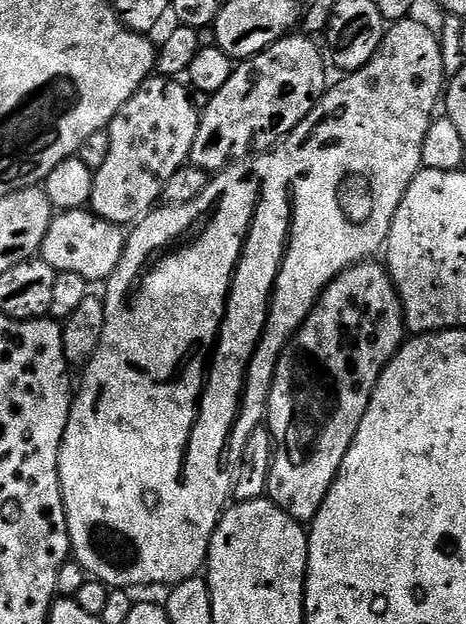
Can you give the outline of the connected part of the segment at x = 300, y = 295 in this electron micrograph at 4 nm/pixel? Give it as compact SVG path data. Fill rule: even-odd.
M406 19L394 21L388 26L385 41L381 44L381 49L373 58L371 63L367 63L359 71L344 74L337 86L326 88L325 93L317 100L317 106L309 112L292 131L274 148L272 151L258 153L252 157L246 157L240 161L234 161L232 165L225 166L210 180L209 186L199 195L199 199L191 199L191 203L182 205L162 204L145 214L140 221L136 222L128 230L125 246L123 247L123 259L119 259L119 267L110 275L107 284L104 286L103 300L105 302L105 326L103 327L103 339L99 347L94 351L84 366L85 378L81 381L81 390L76 390L73 405L69 408L69 418L65 434L61 440L61 450L59 451L59 479L61 480L61 494L65 504L65 514L67 515L67 527L69 528L69 544L72 556L77 557L77 561L86 569L90 578L103 582L114 590L132 590L132 585L165 585L172 587L178 585L180 581L186 581L198 576L206 568L209 556L209 541L213 538L213 533L217 530L217 525L221 522L221 514L225 512L233 496L233 479L237 475L237 468L243 459L243 447L247 447L247 439L251 439L251 431L255 431L257 425L266 420L269 407L269 392L273 376L277 370L277 361L281 357L281 352L285 346L292 342L296 332L300 329L307 315L313 309L313 304L321 298L321 293L330 283L343 271L347 271L352 265L360 265L361 262L376 258L385 248L385 241L389 238L391 223L395 219L395 211L399 211L399 203L403 203L403 195L407 195L407 187L411 187L411 179L421 172L423 166L421 155L423 153L423 139L427 139L427 131L435 119L439 106L443 101L443 94L447 88L447 72L445 73L445 53L441 50L441 41L424 25L421 21Z

